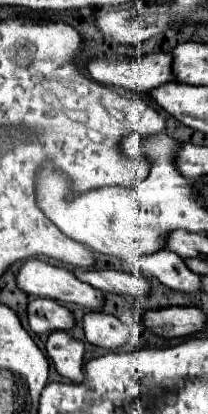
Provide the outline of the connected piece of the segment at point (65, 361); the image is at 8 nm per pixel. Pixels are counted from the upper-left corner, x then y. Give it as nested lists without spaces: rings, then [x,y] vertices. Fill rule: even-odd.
[[[54,331],[46,341],[46,353],[62,377],[68,377],[74,383],[84,379],[84,343],[80,339],[74,339],[66,331]]]

